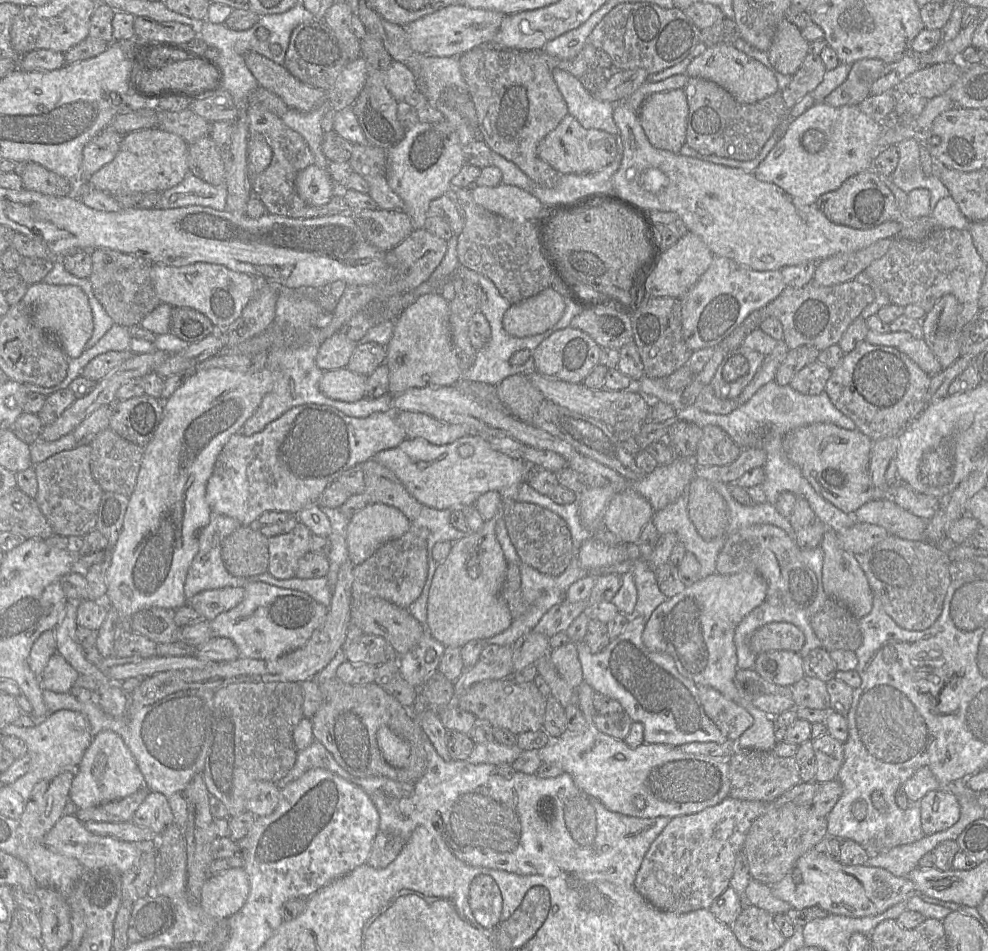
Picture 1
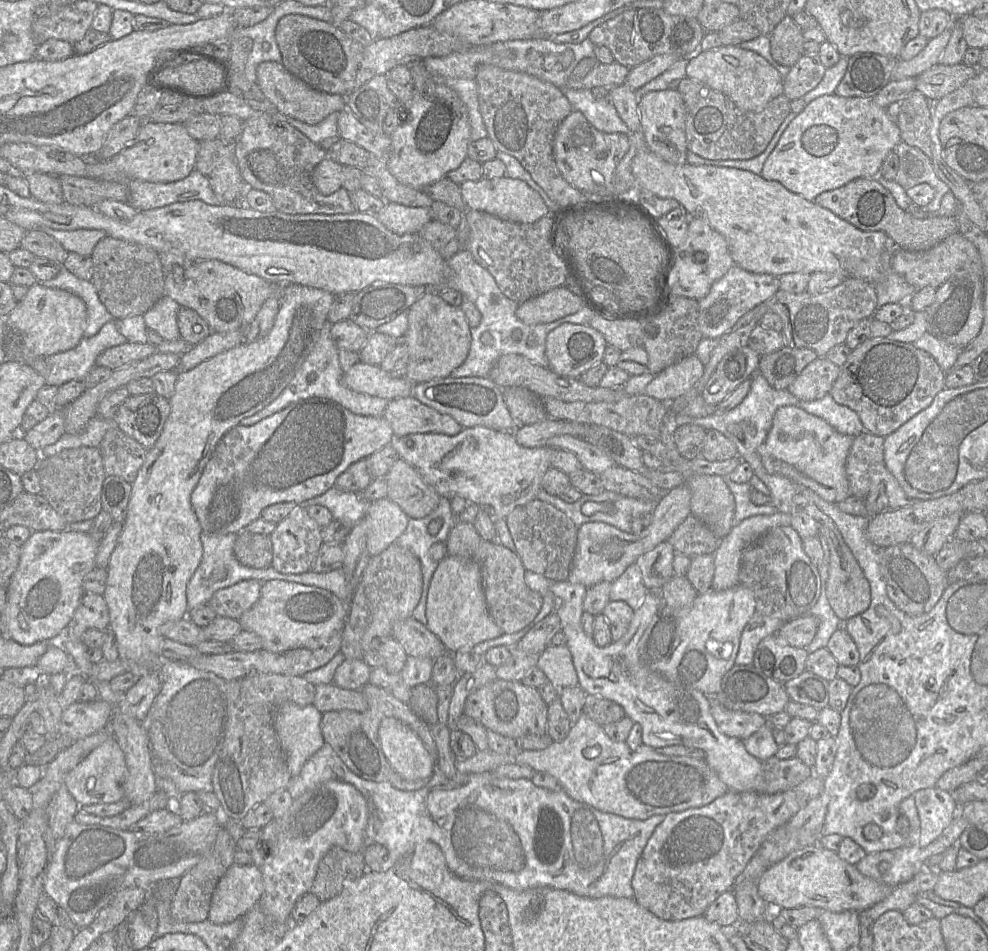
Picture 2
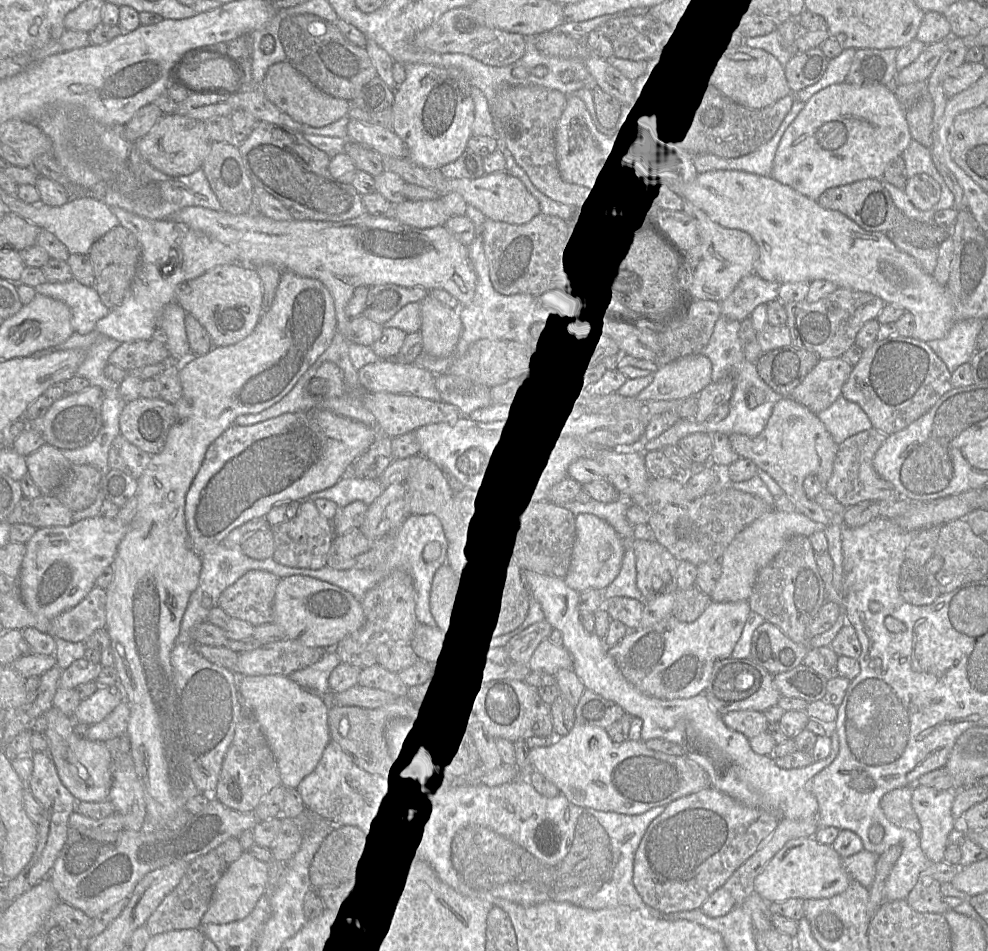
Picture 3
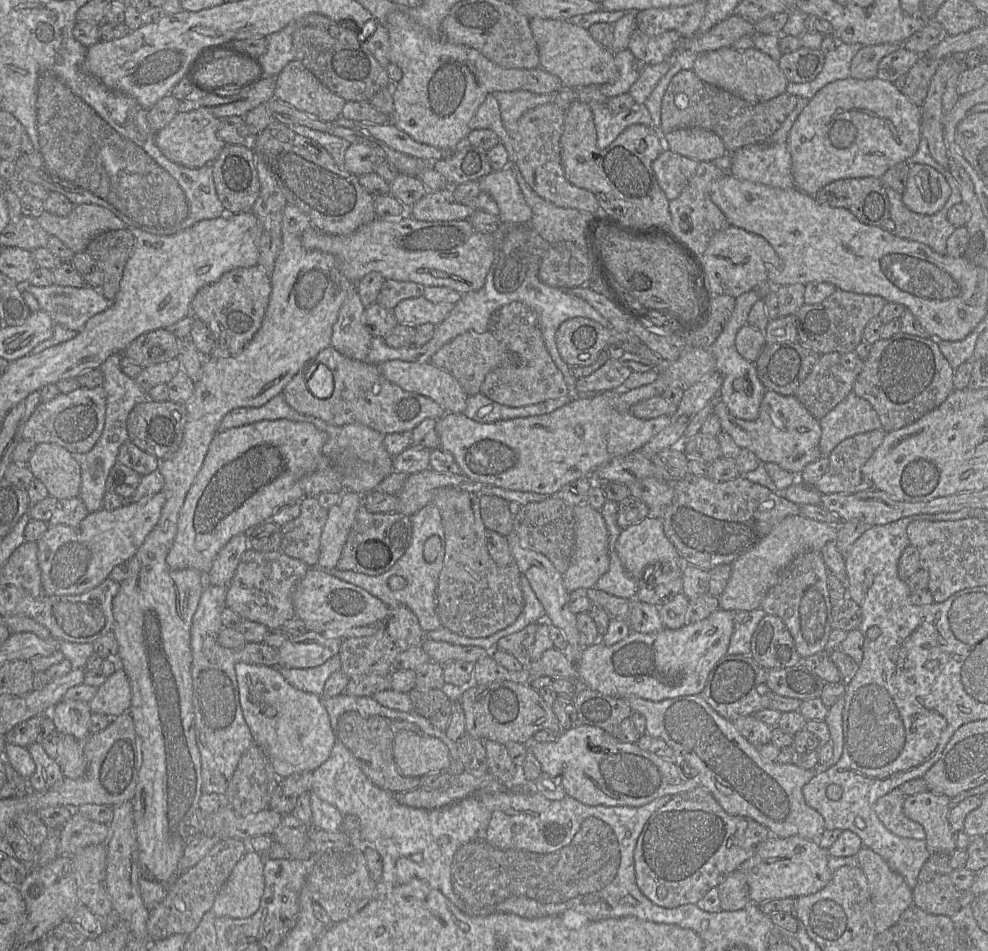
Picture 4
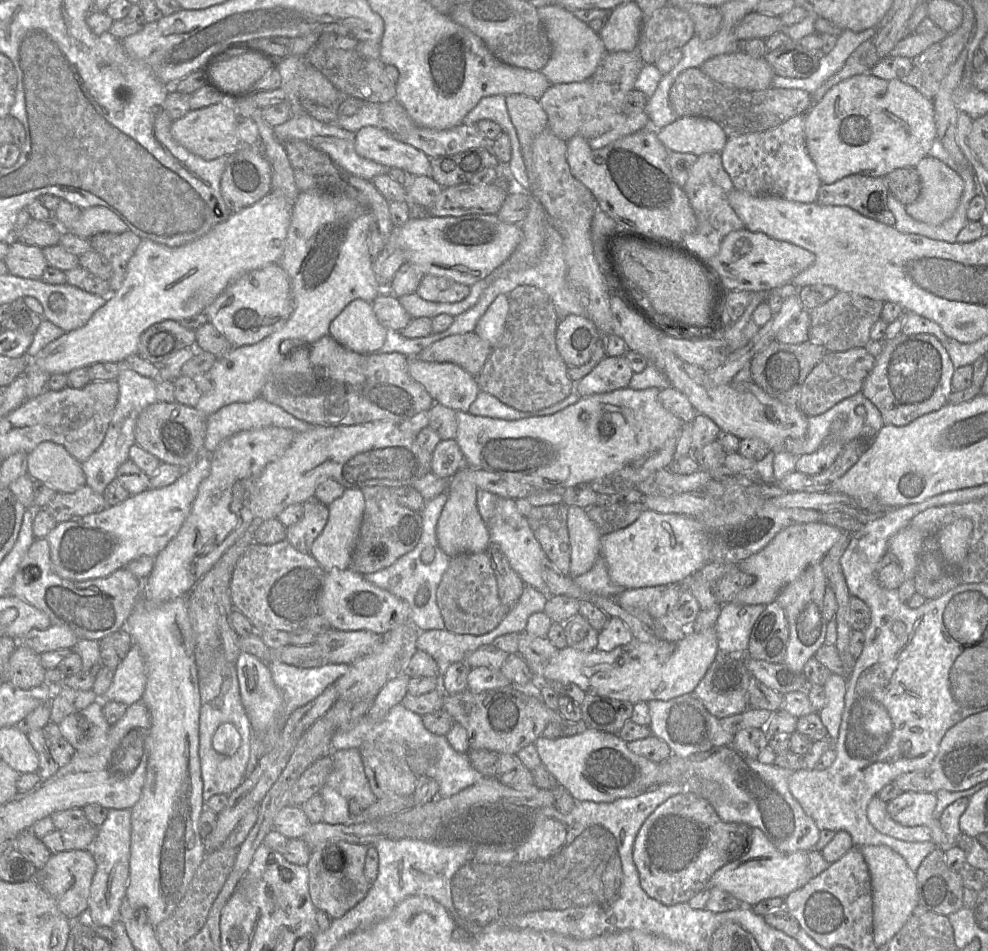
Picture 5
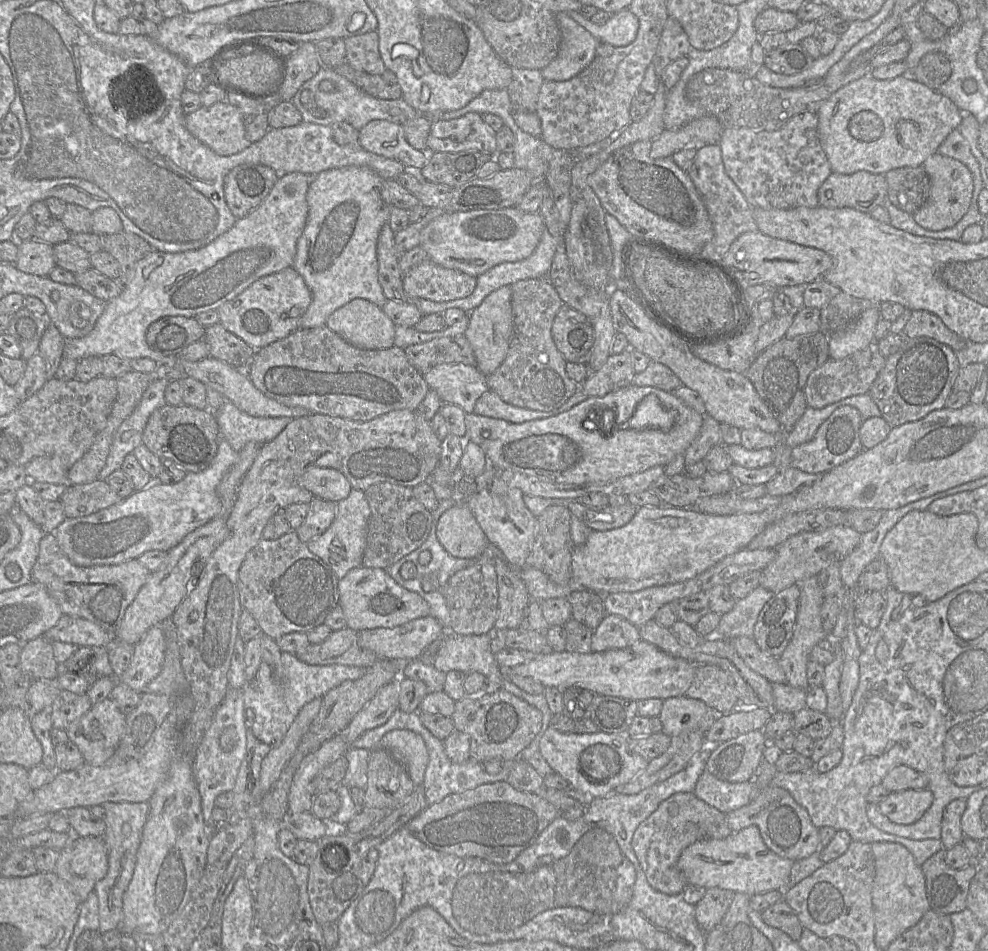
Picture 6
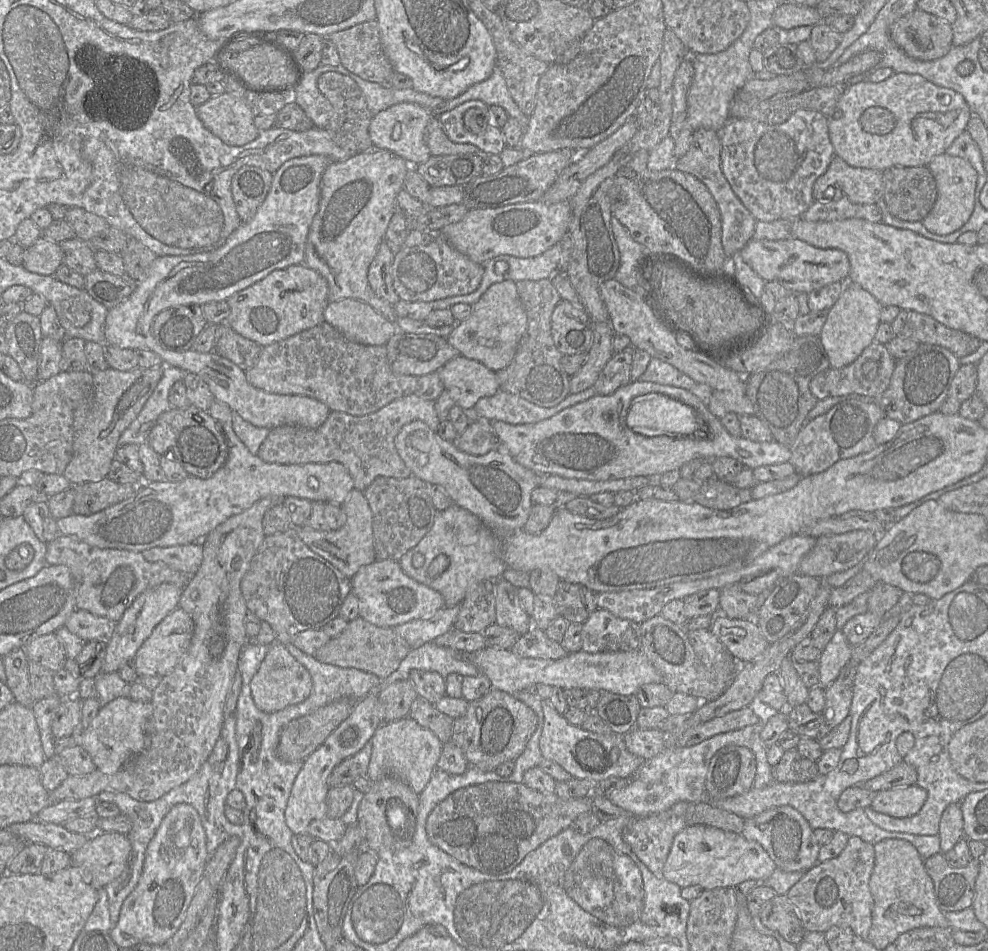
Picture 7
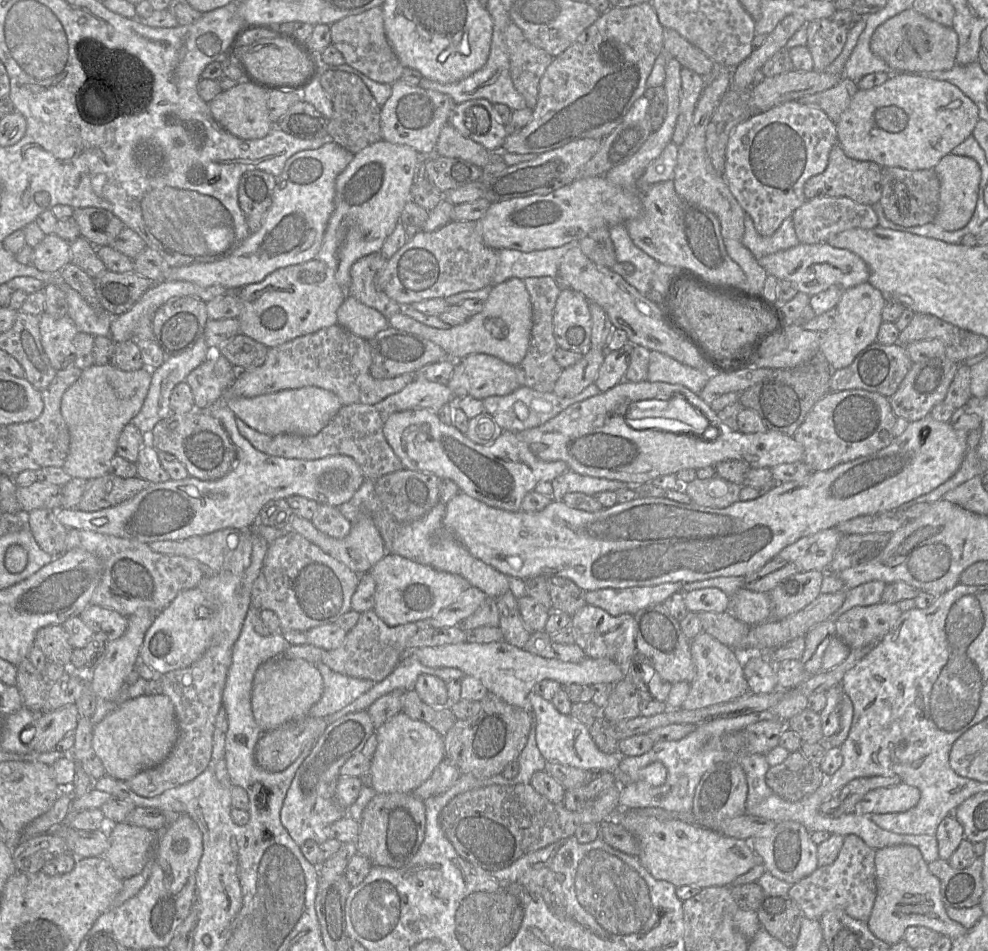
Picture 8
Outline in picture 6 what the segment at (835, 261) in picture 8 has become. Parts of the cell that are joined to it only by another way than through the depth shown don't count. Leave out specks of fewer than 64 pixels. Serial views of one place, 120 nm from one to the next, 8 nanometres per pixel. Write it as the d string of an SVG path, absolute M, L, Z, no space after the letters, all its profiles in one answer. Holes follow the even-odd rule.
M760 231L740 235L719 262L740 290L754 285L805 286L822 278L833 265L831 256L822 250L773 238Z

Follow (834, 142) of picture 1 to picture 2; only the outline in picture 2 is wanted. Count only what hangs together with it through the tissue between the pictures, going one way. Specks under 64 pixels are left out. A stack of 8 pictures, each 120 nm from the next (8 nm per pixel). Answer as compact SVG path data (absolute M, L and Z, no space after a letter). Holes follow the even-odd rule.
M823 95L790 122L766 159L761 176L780 182L808 201L857 178L877 178L887 156L902 141L897 123L872 97Z

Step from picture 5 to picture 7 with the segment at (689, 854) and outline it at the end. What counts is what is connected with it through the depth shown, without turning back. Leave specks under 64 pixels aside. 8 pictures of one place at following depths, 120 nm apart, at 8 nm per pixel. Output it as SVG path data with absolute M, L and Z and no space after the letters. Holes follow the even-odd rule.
M680 801L665 811L635 819L624 828L623 839L656 877L662 877L663 866L674 837L689 826L701 824L703 817L696 815L695 803Z

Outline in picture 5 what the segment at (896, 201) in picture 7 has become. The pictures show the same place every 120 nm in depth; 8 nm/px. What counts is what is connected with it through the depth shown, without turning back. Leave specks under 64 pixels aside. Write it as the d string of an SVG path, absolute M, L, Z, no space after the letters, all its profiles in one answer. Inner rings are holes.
M904 167L884 177L889 192L903 205L913 203L921 192L921 180L916 167Z

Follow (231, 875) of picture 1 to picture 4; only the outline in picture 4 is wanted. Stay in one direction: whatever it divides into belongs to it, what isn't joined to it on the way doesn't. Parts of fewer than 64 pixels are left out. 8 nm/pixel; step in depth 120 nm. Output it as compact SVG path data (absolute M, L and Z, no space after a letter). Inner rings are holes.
M249 849L235 865L210 910L216 918L243 919L258 910L265 886L263 861L261 854Z

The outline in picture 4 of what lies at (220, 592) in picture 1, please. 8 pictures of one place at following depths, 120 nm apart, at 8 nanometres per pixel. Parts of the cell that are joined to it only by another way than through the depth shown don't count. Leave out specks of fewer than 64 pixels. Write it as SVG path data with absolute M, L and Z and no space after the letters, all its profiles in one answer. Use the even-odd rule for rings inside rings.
M249 548L226 592L226 607L244 620L258 622L270 630L279 629L295 617L293 594L309 568L305 562L289 557L280 549L262 552Z

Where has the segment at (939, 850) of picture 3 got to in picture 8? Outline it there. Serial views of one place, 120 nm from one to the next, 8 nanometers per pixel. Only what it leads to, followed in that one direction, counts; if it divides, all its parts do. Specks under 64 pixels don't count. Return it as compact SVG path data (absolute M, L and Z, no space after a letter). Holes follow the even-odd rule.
M904 782L879 787L862 797L858 802L858 811L863 814L905 812L917 805L920 795L917 787Z

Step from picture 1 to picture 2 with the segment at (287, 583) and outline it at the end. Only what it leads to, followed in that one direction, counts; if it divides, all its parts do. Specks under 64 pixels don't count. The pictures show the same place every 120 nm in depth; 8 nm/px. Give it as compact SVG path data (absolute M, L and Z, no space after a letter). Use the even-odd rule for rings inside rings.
M342 567L329 572L322 572L322 573L308 571L299 574L284 574L283 580L300 583L308 586L315 586L330 591L332 594L336 595L339 599L341 599L347 604L347 614L348 614L349 600L354 592L352 589L352 585L348 582Z

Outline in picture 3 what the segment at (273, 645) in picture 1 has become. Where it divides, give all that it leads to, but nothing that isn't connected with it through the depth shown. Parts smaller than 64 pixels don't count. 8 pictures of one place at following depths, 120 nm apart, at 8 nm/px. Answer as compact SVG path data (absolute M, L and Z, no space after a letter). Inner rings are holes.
M293 575L281 578L277 585L273 603L273 623L283 628L286 639L297 640L309 647L333 649L340 640L362 627L364 611L361 601L346 590L309 576Z

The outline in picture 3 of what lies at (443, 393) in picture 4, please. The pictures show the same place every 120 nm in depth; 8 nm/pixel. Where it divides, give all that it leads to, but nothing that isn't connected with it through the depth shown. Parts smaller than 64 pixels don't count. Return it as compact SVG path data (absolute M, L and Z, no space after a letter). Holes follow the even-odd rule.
M378 360L357 370L363 391L413 395L441 401L436 387L437 376L414 364Z

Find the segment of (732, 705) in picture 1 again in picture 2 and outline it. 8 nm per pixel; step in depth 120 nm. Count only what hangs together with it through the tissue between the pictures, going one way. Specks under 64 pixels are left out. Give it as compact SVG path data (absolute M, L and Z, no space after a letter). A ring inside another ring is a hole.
M711 700L711 714L718 729L725 735L745 740L767 722L767 718L754 712L730 710Z

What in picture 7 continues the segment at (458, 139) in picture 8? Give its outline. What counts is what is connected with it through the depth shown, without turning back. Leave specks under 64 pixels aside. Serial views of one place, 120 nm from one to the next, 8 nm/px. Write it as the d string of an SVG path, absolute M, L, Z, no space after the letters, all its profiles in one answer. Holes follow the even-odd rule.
M438 117L429 120L424 137L433 156L473 154L484 159L488 155L473 144L452 142L444 132Z

